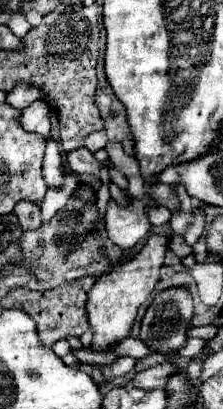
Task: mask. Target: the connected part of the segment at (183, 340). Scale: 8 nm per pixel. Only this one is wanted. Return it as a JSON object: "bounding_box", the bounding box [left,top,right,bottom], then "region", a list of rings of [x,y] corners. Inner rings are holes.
{"bounding_box":[139,286,193,364],"region":[[[187,286],[165,288],[147,306],[145,316],[141,320],[139,340],[143,340],[151,350],[155,350],[157,354],[163,354],[169,362],[175,364],[175,360],[179,356],[179,348],[183,348],[189,340],[187,330],[189,330],[191,318],[193,318],[193,298],[191,298],[189,288]]]}

